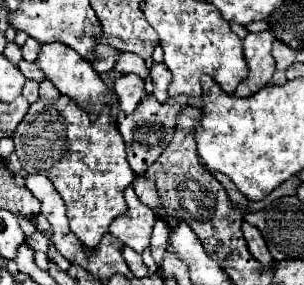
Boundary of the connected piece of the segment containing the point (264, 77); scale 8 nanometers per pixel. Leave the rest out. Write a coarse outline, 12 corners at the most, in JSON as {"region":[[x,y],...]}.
{"region":[[268,30],[244,38],[250,72],[234,90],[248,98],[270,82],[276,62]]}

